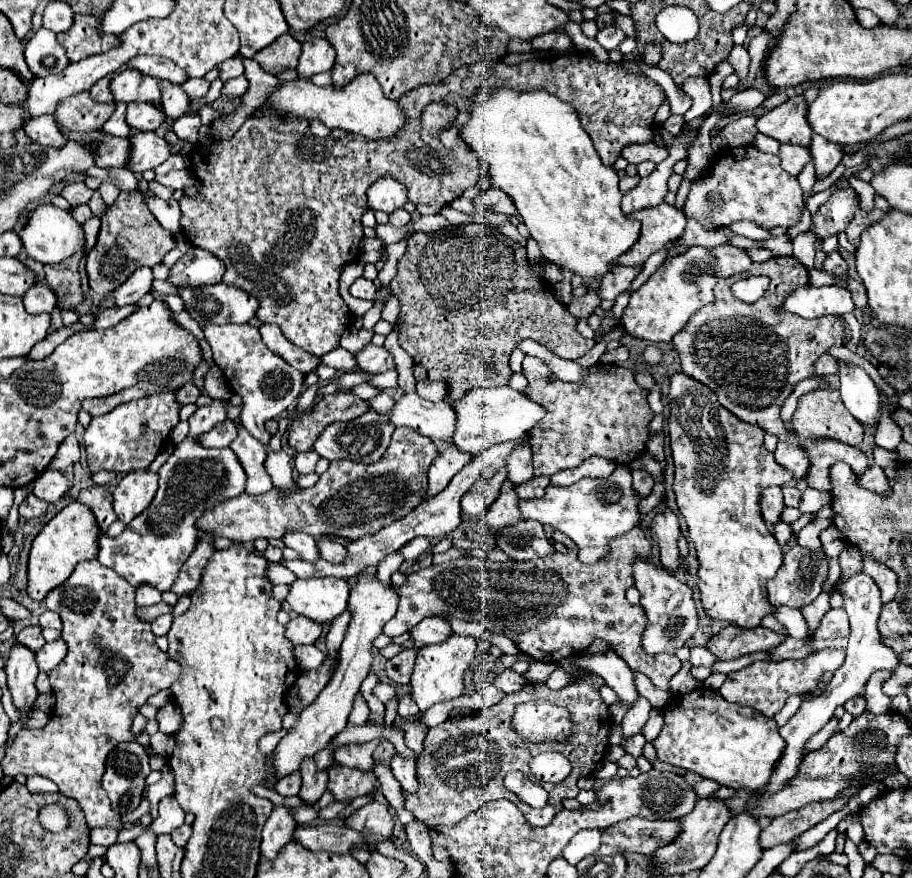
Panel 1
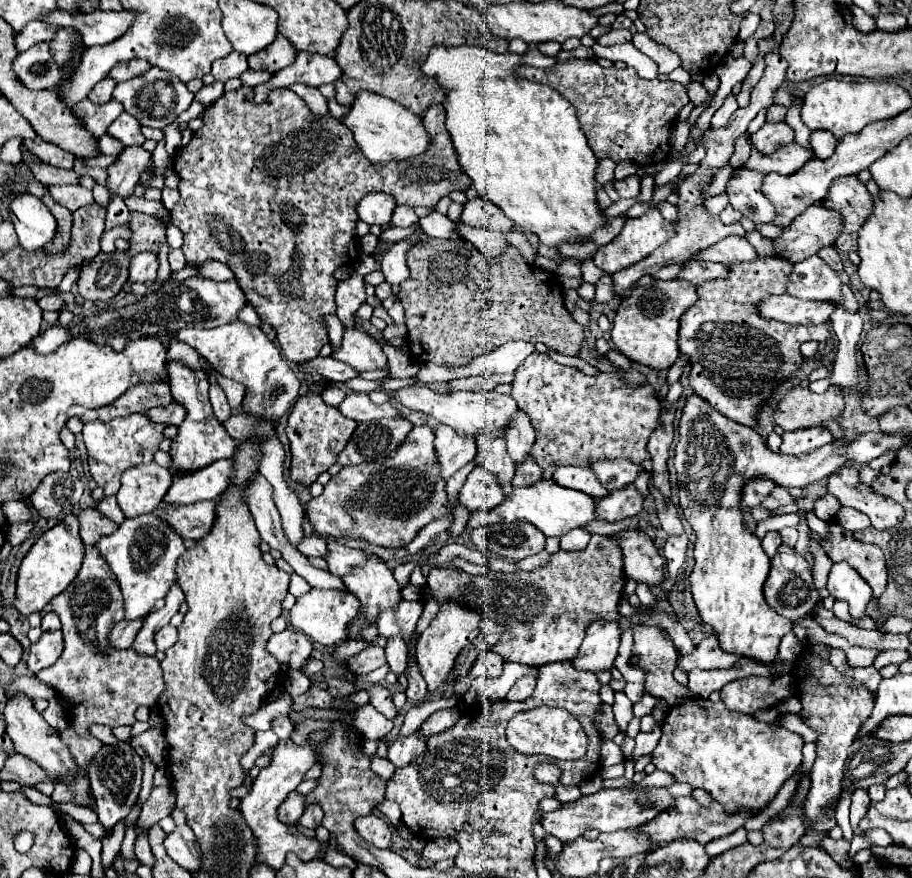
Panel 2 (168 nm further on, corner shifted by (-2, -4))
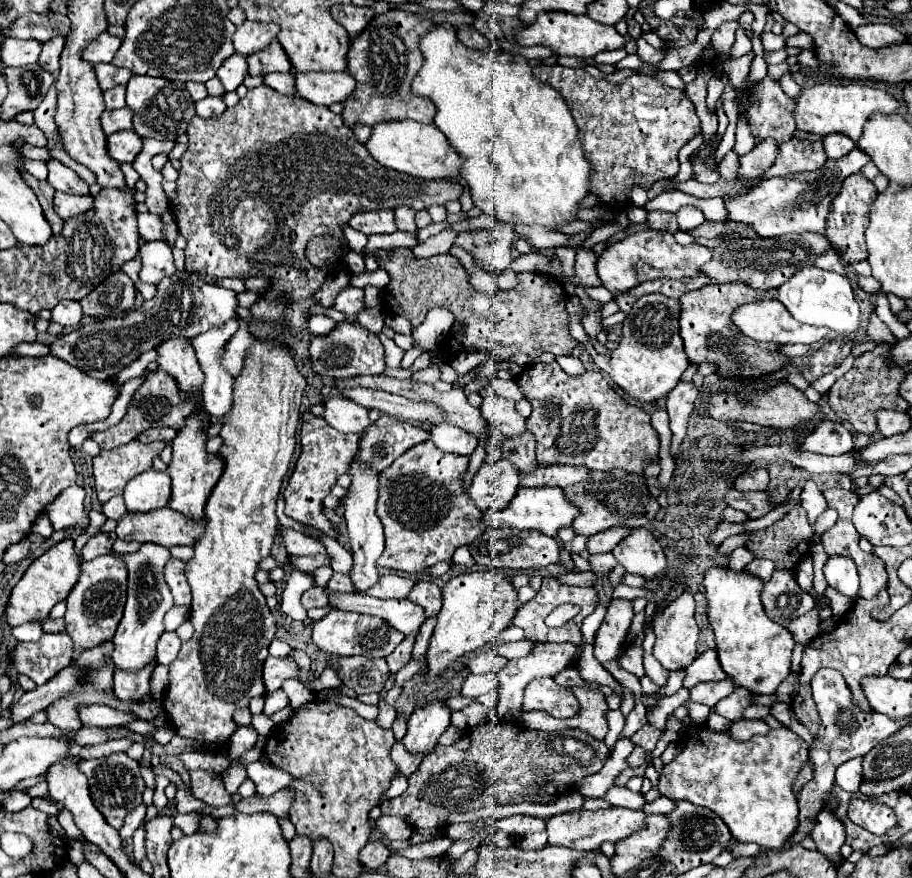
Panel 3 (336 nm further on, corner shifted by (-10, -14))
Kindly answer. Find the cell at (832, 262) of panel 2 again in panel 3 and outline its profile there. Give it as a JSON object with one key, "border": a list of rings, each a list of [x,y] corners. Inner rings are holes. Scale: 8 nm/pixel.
{"border":[[[827,249],[825,253],[821,253],[817,259],[815,259],[815,265],[819,269],[829,269],[829,271],[835,271],[835,273],[843,273],[845,275],[845,267],[839,259],[839,255],[833,251],[833,249]]]}

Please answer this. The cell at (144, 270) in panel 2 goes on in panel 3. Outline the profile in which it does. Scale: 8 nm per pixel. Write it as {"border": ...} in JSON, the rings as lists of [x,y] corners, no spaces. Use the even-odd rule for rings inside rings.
{"border":[[[141,241],[139,257],[143,263],[139,279],[145,283],[157,285],[163,277],[169,277],[175,271],[171,245],[165,241]]]}

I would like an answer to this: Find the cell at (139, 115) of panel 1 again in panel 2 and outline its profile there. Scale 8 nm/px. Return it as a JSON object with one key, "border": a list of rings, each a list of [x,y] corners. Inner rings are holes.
{"border":[[[123,113],[121,117],[117,117],[117,121],[113,121],[107,133],[119,139],[123,145],[143,145],[145,143],[145,135],[141,133],[141,123],[129,113]]]}

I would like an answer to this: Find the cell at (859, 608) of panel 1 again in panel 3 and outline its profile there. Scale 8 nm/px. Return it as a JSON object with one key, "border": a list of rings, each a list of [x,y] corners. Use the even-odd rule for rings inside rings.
{"border":[[[835,555],[829,557],[825,567],[823,567],[823,575],[827,579],[827,583],[837,589],[839,593],[847,595],[849,599],[857,599],[857,589],[859,589],[859,575],[857,575],[857,567],[853,563],[853,559],[849,559],[847,555]]]}

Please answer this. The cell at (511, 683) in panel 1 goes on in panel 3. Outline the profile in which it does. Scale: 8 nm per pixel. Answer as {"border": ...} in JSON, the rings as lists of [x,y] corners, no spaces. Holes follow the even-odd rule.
{"border":[[[535,679],[525,687],[523,711],[547,711],[551,717],[567,719],[579,713],[579,701],[567,689],[561,689],[553,679]]]}

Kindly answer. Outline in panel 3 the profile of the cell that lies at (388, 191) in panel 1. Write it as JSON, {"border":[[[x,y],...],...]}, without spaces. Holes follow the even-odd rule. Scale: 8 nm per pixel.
{"border":[[[369,211],[369,213],[359,213],[349,219],[349,225],[365,235],[373,233],[395,233],[397,225],[393,219],[393,213],[387,211]]]}

